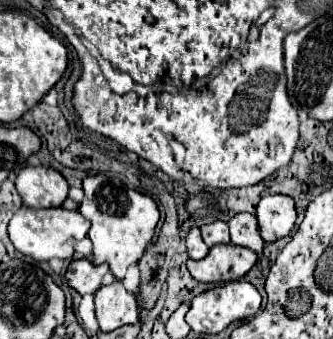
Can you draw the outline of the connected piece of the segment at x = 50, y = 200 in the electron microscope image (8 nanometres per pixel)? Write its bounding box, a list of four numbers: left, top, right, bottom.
[16,165,68,207]

